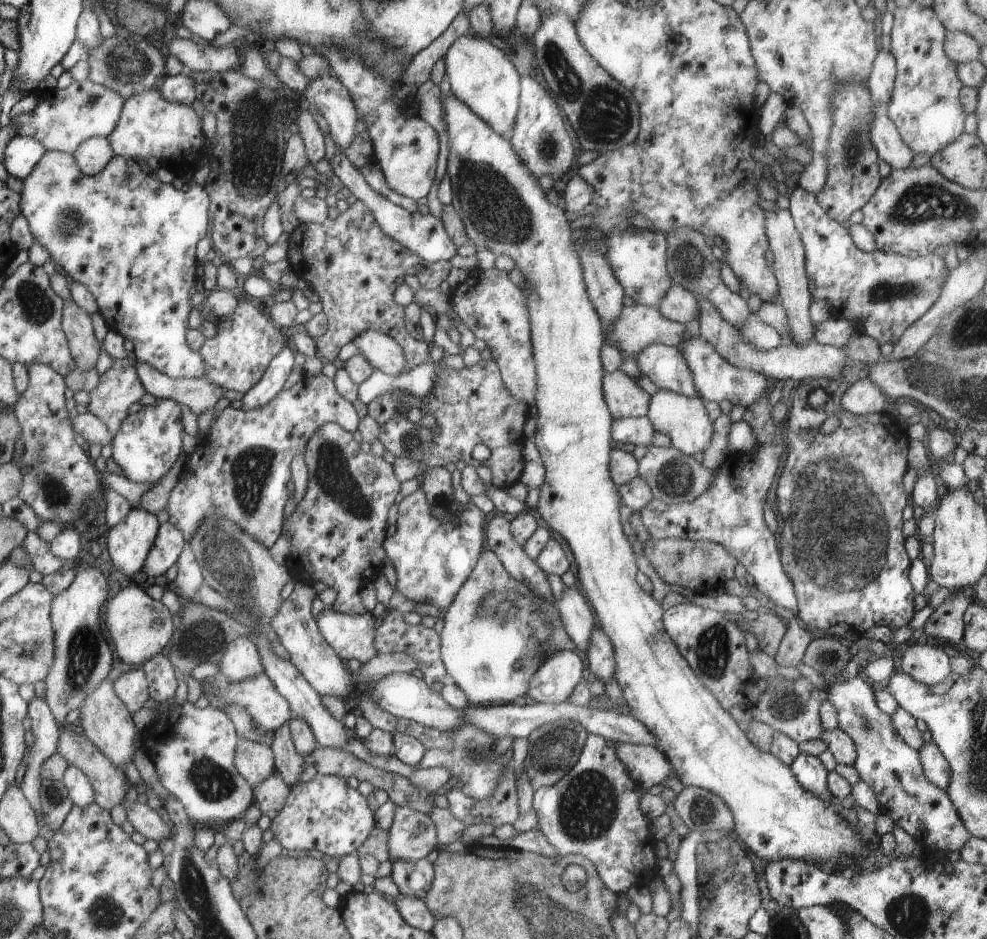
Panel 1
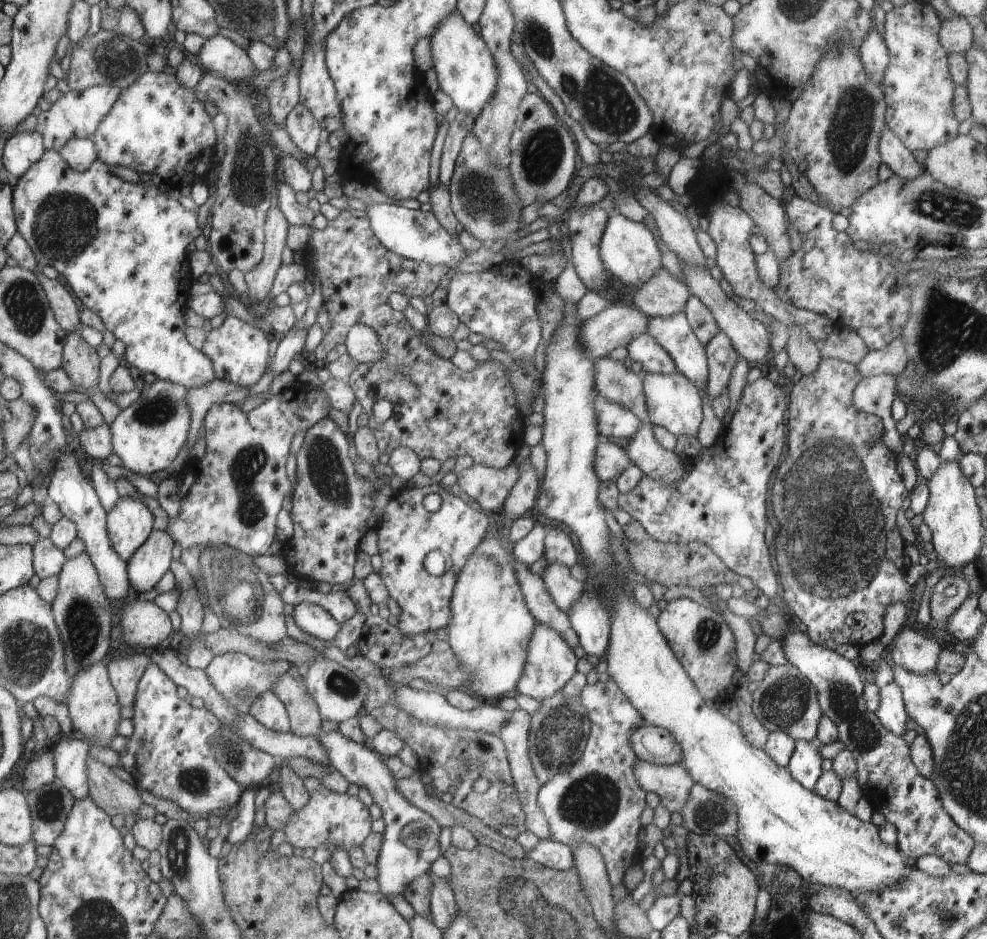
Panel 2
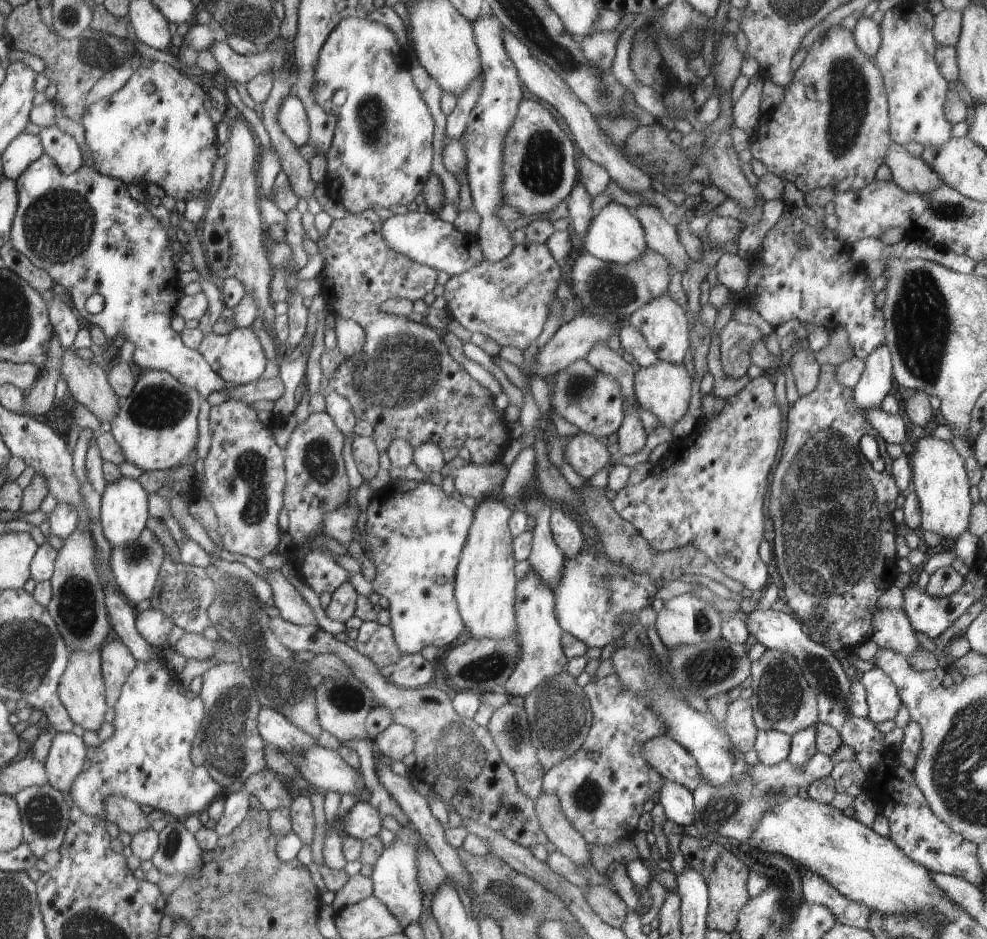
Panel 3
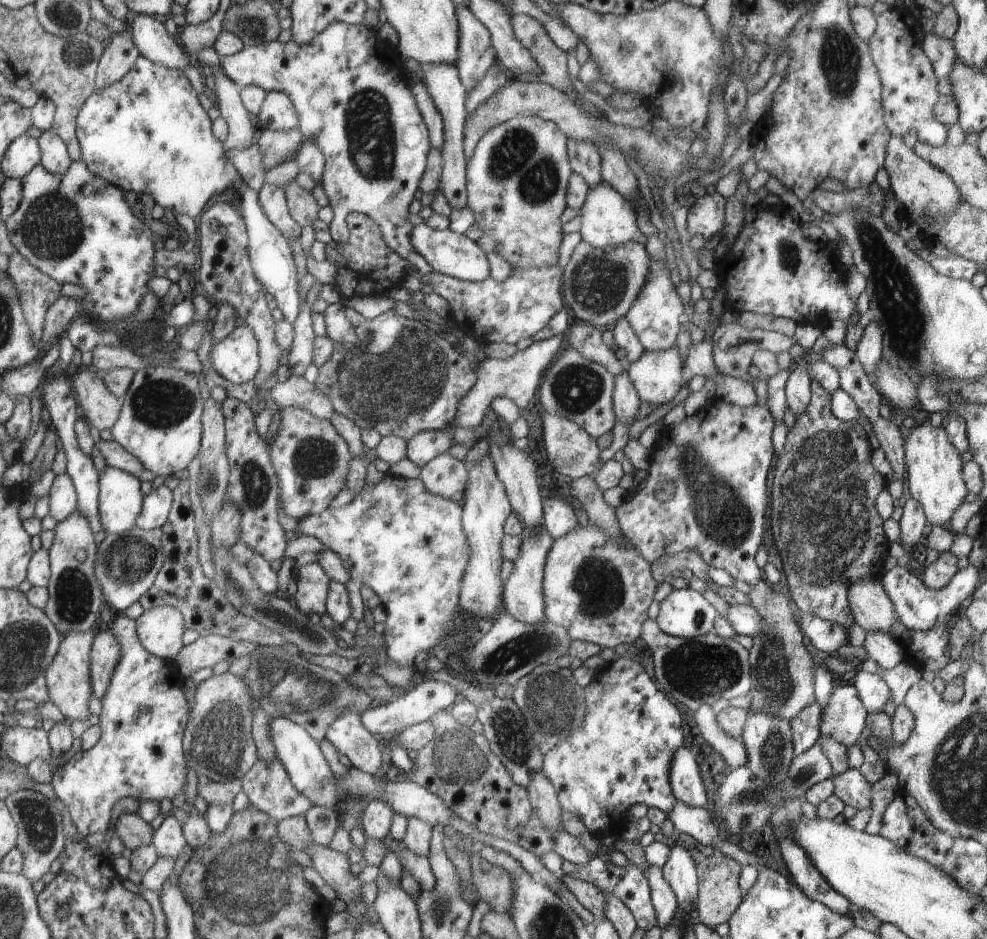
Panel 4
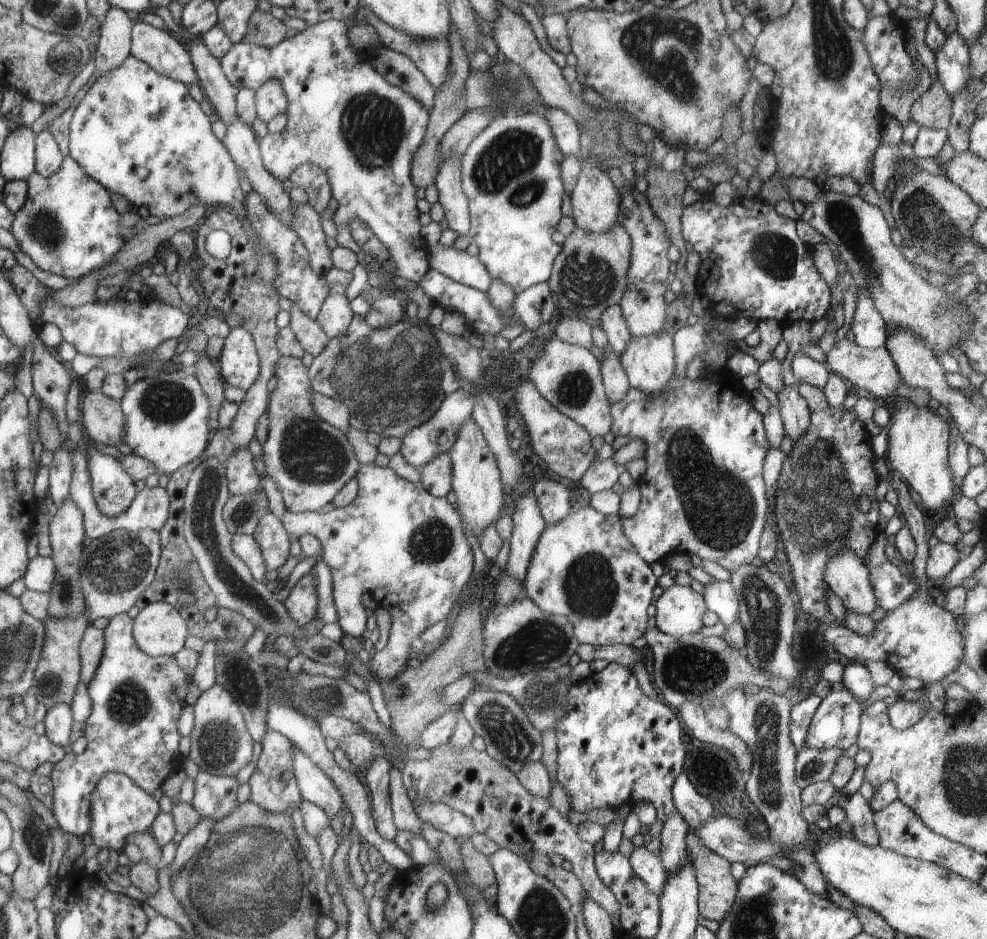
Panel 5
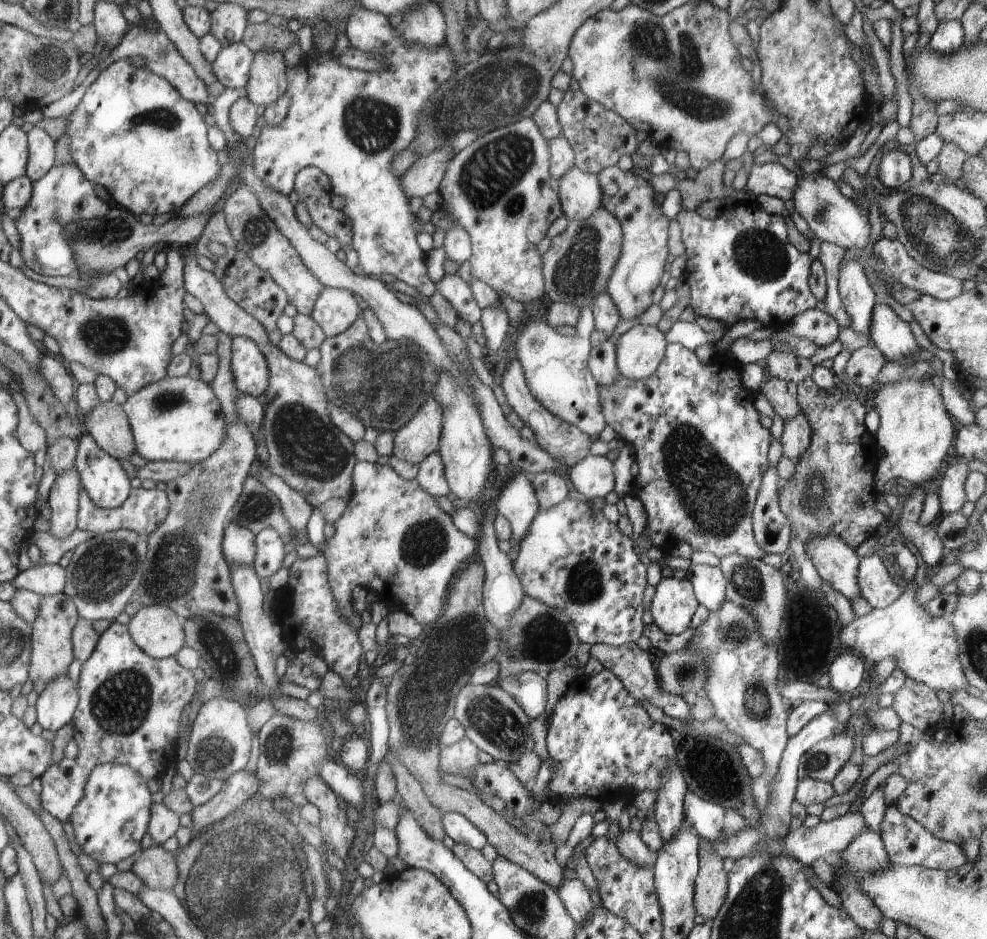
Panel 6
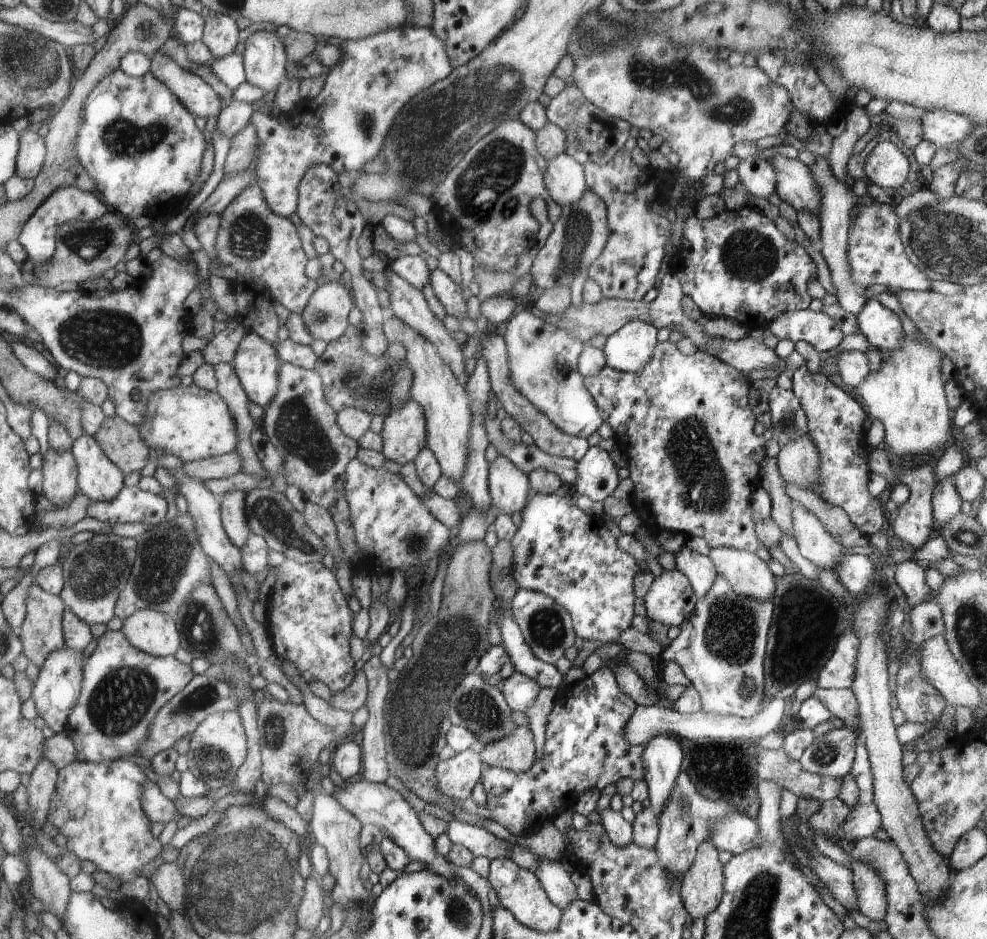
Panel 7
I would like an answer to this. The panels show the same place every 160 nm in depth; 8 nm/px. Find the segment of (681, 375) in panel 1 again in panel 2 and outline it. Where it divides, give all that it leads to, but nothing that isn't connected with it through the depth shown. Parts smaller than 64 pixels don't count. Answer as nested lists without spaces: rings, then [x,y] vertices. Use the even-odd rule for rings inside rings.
[[[642,334],[630,342],[626,346],[626,351],[634,362],[642,364],[643,370],[647,373],[674,374],[678,372],[670,354],[665,352],[664,348],[648,334]]]

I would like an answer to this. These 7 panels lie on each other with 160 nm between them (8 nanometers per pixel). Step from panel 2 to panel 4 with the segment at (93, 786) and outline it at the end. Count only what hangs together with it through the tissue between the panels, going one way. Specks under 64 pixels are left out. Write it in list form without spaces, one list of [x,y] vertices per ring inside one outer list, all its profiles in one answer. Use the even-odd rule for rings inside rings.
[[[125,813],[118,816],[115,828],[116,836],[126,848],[134,851],[140,846],[153,844],[153,828],[138,814]]]

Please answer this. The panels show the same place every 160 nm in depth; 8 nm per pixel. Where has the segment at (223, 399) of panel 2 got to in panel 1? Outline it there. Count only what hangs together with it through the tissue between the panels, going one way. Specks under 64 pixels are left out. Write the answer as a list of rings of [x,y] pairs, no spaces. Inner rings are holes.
[[[139,363],[137,368],[141,384],[148,394],[160,400],[174,400],[182,407],[190,408],[197,417],[206,410],[213,410],[227,391],[222,386],[216,386],[206,380],[166,376],[150,364]]]

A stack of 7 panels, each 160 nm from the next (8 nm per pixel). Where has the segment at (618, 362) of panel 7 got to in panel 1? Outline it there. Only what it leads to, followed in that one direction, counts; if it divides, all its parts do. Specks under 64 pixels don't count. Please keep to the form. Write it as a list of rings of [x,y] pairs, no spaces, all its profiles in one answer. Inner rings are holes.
[[[659,389],[649,399],[649,410],[646,414],[652,422],[654,430],[670,438],[673,448],[680,450],[686,456],[704,452],[711,446],[714,434],[714,424],[705,408],[706,402],[698,396],[682,396],[668,390]]]

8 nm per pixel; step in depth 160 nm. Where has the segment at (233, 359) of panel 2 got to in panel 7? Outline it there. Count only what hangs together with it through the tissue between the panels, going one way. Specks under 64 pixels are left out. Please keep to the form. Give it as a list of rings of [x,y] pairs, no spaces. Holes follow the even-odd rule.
[[[248,332],[231,363],[247,398],[264,410],[278,392],[280,360],[275,345]]]

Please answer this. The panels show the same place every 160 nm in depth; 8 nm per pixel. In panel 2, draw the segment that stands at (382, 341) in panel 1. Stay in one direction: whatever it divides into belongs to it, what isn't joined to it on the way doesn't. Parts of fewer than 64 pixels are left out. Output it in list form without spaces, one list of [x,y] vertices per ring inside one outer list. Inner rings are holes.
[[[365,325],[352,326],[343,344],[346,346],[347,354],[356,364],[378,362],[386,356],[386,350],[380,343],[380,336]]]

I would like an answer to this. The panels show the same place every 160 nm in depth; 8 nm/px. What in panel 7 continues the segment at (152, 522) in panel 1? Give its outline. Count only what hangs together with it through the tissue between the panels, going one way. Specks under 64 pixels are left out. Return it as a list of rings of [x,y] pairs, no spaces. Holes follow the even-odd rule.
[[[93,435],[80,436],[74,441],[70,452],[73,454],[80,472],[78,474],[79,493],[84,494],[91,501],[110,502],[110,500],[117,498],[118,494],[125,488],[124,478],[126,475],[117,467],[116,463],[108,458]]]

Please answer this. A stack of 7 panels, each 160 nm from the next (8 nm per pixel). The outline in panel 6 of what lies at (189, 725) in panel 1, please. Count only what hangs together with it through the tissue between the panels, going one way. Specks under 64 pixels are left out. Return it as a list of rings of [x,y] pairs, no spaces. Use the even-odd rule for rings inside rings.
[[[112,621],[110,628],[99,636],[92,656],[82,665],[77,686],[80,702],[74,714],[73,740],[77,743],[78,755],[75,758],[64,756],[39,777],[42,782],[42,794],[37,801],[46,812],[50,812],[62,823],[70,820],[78,802],[83,798],[86,780],[98,766],[105,763],[130,766],[145,778],[147,783],[154,776],[174,766],[180,718],[184,708],[190,704],[192,694],[196,692],[196,680],[189,668],[182,667],[174,657],[154,659],[146,655],[134,643],[129,627],[115,621]]]

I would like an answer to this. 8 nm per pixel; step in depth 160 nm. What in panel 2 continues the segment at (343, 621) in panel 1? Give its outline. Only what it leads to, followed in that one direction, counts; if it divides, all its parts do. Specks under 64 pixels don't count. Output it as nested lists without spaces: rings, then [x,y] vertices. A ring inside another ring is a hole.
[[[308,602],[294,605],[294,621],[300,630],[326,642],[334,640],[343,625],[322,606]]]

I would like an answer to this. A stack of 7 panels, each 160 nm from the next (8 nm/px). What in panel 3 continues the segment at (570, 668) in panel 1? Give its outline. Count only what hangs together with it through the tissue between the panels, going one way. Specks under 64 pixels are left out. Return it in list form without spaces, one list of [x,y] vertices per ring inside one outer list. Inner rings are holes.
[[[533,571],[516,586],[516,621],[520,658],[501,690],[524,698],[530,692],[534,692],[544,680],[550,680],[552,676],[556,678],[560,672],[564,672],[570,661],[562,648],[563,631],[556,618],[553,590],[550,590],[548,584],[544,584],[544,580],[540,580],[540,576],[536,576]]]

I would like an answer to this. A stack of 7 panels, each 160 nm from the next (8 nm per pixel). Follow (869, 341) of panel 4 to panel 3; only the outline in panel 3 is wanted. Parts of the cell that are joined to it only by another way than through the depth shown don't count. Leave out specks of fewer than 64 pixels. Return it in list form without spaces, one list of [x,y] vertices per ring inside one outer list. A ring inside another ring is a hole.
[[[885,344],[866,359],[866,370],[854,386],[853,398],[861,410],[878,410],[894,386],[892,356]]]

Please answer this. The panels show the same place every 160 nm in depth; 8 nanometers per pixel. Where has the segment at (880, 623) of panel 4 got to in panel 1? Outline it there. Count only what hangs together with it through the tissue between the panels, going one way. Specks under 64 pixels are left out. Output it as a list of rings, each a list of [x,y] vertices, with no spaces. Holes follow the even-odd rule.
[[[910,644],[898,662],[902,673],[908,674],[915,682],[924,685],[935,685],[948,677],[952,680],[959,677],[952,671],[946,652],[928,644],[924,646]]]

